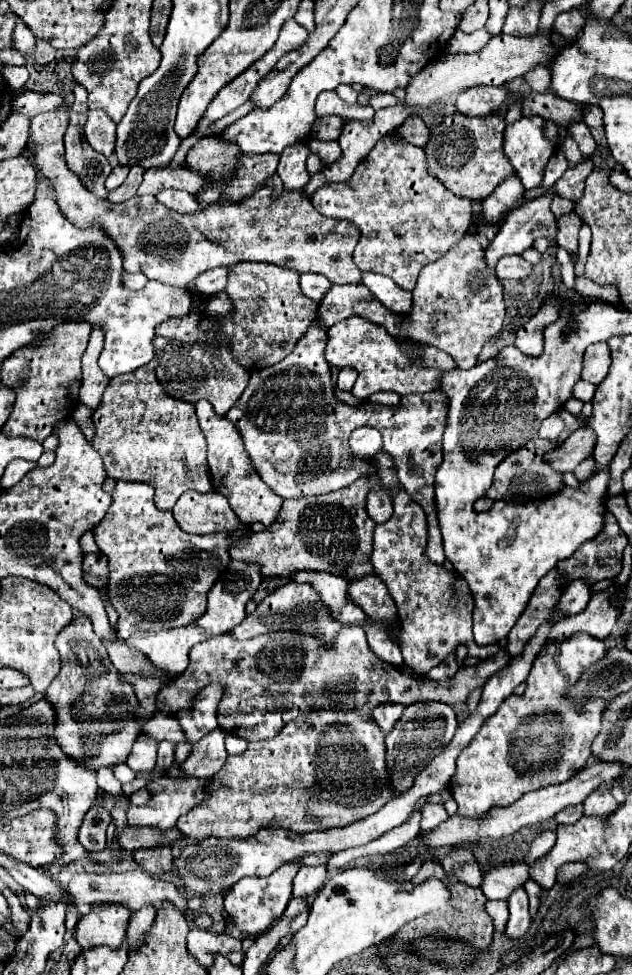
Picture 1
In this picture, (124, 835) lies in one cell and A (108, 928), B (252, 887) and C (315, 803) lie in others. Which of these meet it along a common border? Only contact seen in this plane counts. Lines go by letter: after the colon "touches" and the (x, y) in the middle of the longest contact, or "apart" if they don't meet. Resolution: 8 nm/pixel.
A: apart
B: apart
C: touches (179, 831)

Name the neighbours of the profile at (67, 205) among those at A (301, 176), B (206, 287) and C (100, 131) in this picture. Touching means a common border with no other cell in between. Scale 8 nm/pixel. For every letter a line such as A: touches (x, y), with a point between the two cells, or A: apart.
A: touches (293, 191)
B: touches (203, 272)
C: apart

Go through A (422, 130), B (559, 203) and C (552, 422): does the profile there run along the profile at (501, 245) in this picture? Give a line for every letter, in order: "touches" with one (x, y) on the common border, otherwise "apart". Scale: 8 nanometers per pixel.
A: apart
B: touches (550, 206)
C: apart

